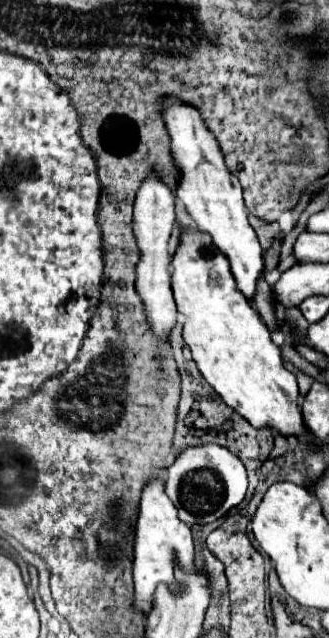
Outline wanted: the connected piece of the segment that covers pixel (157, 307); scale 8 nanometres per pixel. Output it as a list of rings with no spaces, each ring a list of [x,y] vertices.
[[[152,172],[140,186],[136,204],[134,204],[134,236],[138,242],[138,248],[142,252],[142,258],[136,266],[136,288],[138,294],[144,300],[146,306],[146,316],[152,326],[152,332],[160,338],[166,340],[172,326],[176,324],[176,304],[172,298],[172,288],[170,288],[170,276],[168,276],[168,264],[170,264],[170,254],[168,254],[168,238],[174,230],[176,216],[174,216],[174,192],[158,178],[158,172]]]

